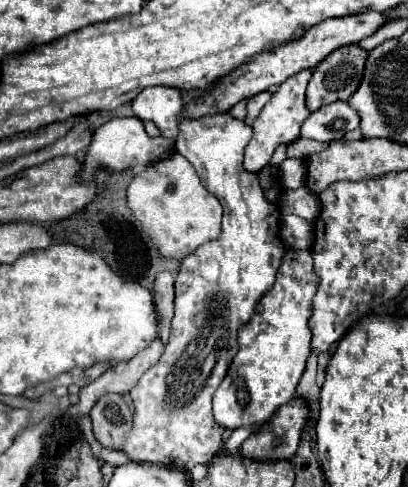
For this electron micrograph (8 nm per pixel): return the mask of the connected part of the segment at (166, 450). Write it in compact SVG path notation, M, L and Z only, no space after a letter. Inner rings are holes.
M218 112L202 118L184 118L180 122L180 134L176 138L176 150L196 168L202 184L212 192L222 208L222 238L198 246L188 258L182 260L182 266L176 276L176 312L172 318L170 342L160 356L160 360L144 372L140 382L132 388L134 404L134 430L128 434L122 450L136 462L152 462L190 470L194 464L208 462L222 448L222 426L216 426L212 418L212 394L226 376L228 366L232 364L238 352L238 330L248 324L256 314L260 298L272 288L276 272L284 256L284 244L280 240L280 210L274 202L266 202L264 190L260 188L258 174L242 168L244 148L252 140L252 126L244 120L230 116L228 112ZM184 366L188 368L188 384L184 386Z

